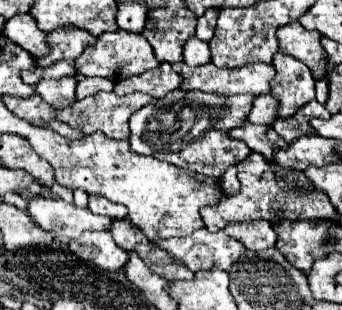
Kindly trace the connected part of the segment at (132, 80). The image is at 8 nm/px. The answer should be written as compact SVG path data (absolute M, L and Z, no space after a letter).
M164 62L150 72L142 72L138 76L130 76L126 80L116 82L114 92L118 96L132 94L132 92L144 92L154 98L164 98L168 92L180 88L180 84L182 84L180 74L176 74L172 70L172 66L168 62Z

